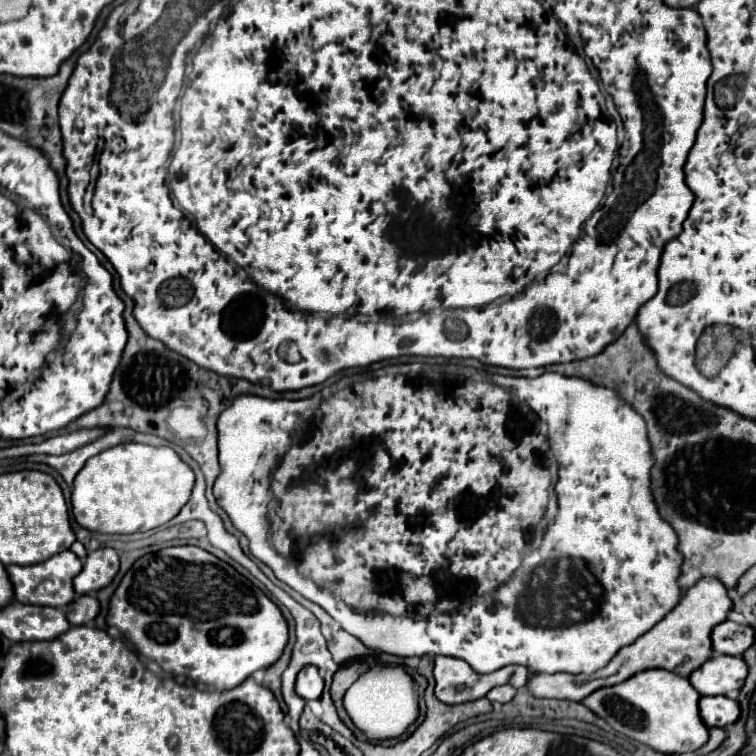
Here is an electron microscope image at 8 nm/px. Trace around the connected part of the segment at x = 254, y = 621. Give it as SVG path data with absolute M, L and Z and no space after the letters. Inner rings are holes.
M178 545L178 547L164 547L156 553L148 553L144 557L140 557L130 569L128 573L122 577L118 589L114 591L114 595L110 597L110 607L108 607L108 615L106 615L106 623L114 625L120 629L120 633L124 635L126 641L130 641L140 655L146 657L146 669L152 671L156 677L164 679L164 677L172 677L176 683L180 685L188 685L188 687L196 687L198 691L224 691L224 689L234 689L236 685L240 685L246 677L252 677L258 685L263 685L265 670L268 665L272 665L284 651L286 643L288 643L288 625L280 613L280 609L276 607L276 603L272 603L250 579L246 579L244 575L240 575L232 565L228 565L226 561L214 557L212 553L194 547L194 545Z

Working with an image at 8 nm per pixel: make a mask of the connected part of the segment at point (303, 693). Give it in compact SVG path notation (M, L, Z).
M306 665L296 677L296 693L306 701L310 701L310 699L318 699L322 695L322 689L324 689L324 681L320 679L318 669L314 665L312 667Z

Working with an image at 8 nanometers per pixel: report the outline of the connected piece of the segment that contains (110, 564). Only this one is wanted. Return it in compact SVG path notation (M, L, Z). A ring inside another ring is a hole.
M102 547L88 553L82 571L78 573L78 577L74 577L76 593L86 595L90 591L106 587L112 581L112 577L118 573L118 567L120 567L118 553L110 547Z

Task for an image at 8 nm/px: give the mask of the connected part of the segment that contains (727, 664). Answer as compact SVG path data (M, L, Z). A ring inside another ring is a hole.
M714 655L690 675L690 683L700 695L728 695L730 691L740 693L746 677L748 665L744 659Z

